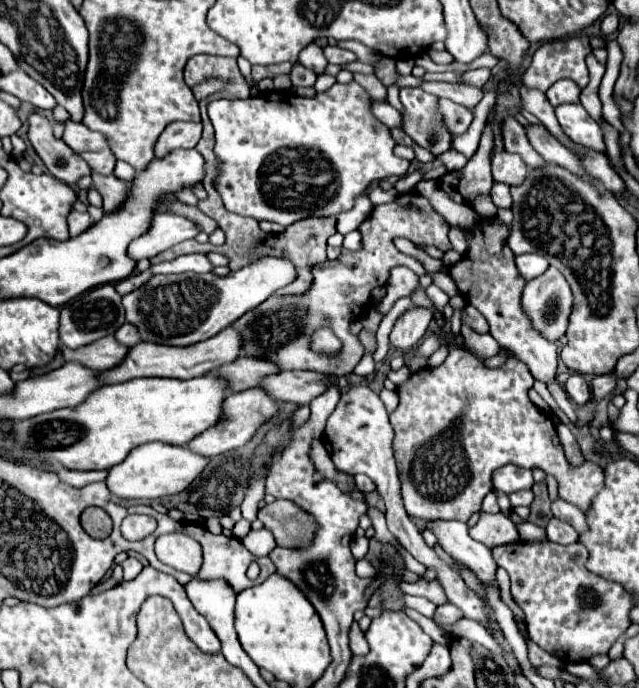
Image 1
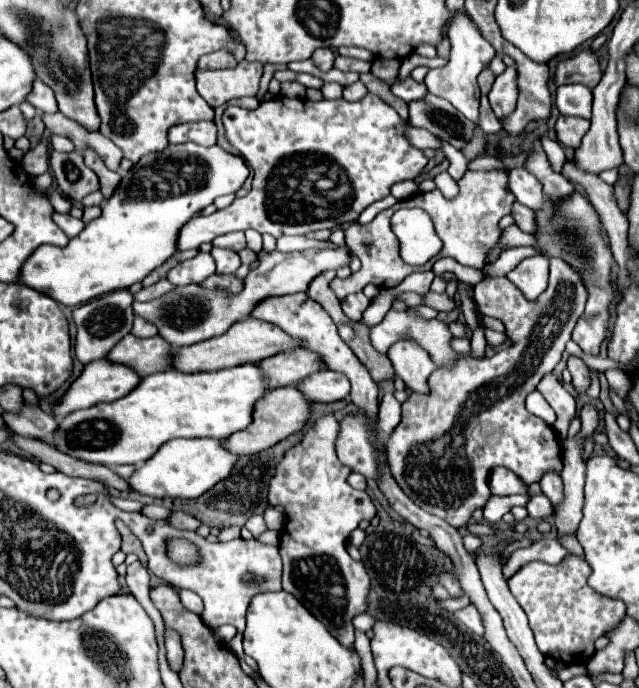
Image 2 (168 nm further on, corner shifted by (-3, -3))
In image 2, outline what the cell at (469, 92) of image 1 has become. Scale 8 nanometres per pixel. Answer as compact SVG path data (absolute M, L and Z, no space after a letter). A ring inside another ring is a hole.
M481 96L481 124L483 124L483 130L489 132L489 134L501 132L501 122L497 120L495 112L491 110L487 96Z

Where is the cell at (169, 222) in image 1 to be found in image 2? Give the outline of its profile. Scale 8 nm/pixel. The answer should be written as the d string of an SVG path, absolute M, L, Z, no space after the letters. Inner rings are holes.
M367 94L361 102L347 100L291 100L277 96L261 102L255 110L229 106L223 114L227 140L241 152L253 168L253 188L245 198L233 200L231 206L217 210L201 220L191 220L179 234L179 250L199 248L217 236L253 228L261 234L281 238L285 234L307 234L321 228L337 228L345 222L357 222L359 214L373 202L391 194L391 186L403 180L417 178L427 166L423 152L409 144L405 128L407 122L383 100Z

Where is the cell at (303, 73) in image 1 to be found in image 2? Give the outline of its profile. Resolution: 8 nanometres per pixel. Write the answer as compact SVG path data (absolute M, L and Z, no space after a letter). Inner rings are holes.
M283 82L281 84L281 94L287 96L287 98L303 100L305 98L305 86L299 84L299 82Z

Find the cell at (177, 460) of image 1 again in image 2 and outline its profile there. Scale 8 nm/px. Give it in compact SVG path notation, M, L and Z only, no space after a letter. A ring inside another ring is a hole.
M179 438L179 440L171 440L171 444L163 444L163 448L159 448L159 452L129 478L129 484L133 486L135 492L153 498L163 498L163 496L199 498L203 492L211 490L217 482L229 478L237 460L239 460L237 454L223 448L223 440Z

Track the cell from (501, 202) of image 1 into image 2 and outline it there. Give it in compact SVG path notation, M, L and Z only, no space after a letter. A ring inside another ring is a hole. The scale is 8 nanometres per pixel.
M515 202L515 210L513 210L513 218L515 218L515 224L527 232L527 234L535 234L537 232L537 222L535 222L535 212L519 202Z

